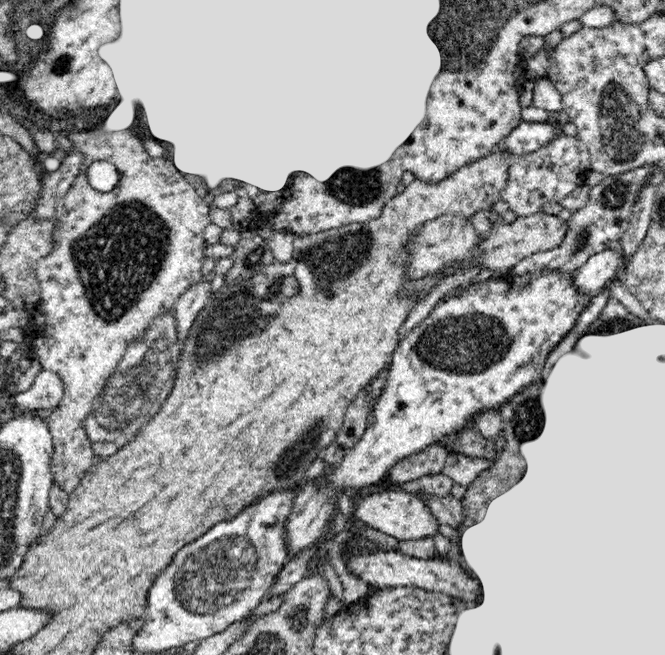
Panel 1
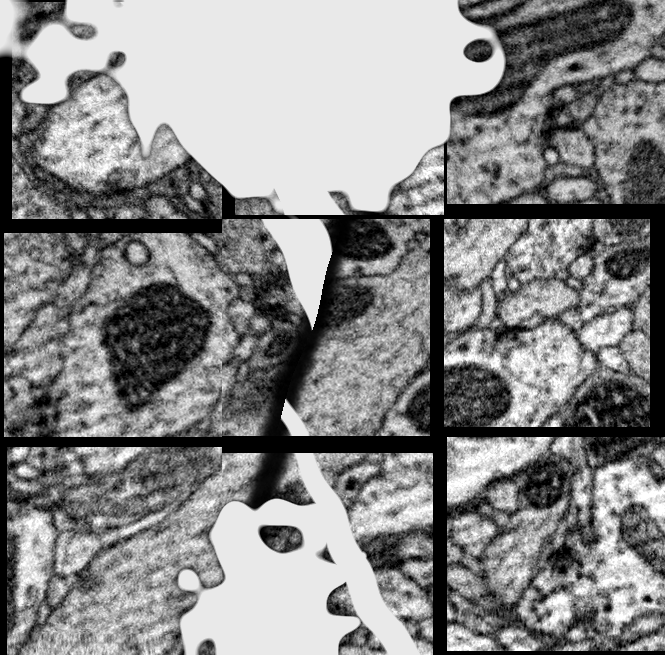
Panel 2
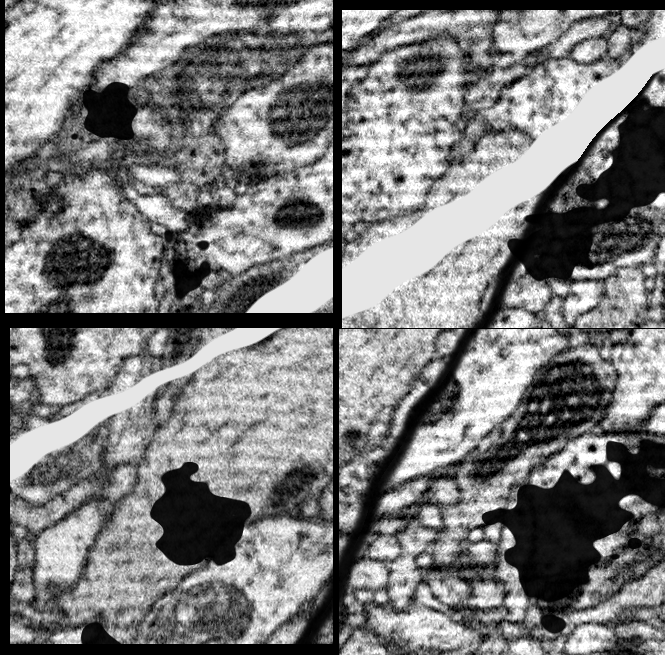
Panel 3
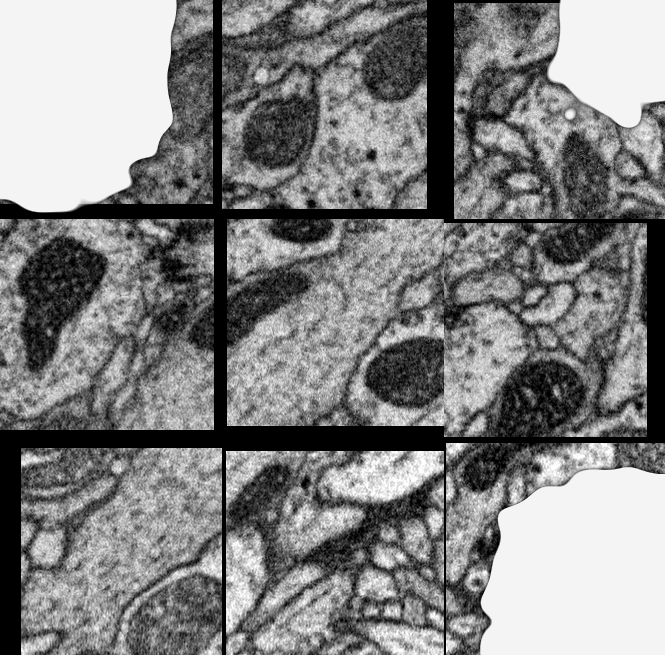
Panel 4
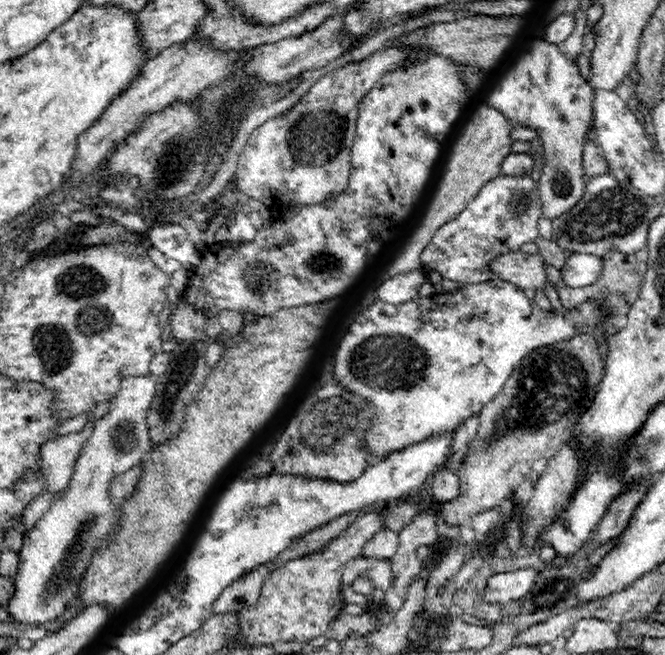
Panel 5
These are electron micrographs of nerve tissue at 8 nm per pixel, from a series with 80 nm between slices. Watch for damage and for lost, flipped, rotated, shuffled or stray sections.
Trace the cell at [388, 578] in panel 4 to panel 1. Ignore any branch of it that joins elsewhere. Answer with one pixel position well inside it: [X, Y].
[405, 515]

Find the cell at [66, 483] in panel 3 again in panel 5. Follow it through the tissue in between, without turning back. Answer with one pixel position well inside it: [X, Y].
[4, 506]

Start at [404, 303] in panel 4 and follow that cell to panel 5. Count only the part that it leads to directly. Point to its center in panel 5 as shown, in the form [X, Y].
[404, 288]

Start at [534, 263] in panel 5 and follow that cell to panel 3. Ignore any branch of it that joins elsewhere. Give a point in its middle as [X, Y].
[535, 293]

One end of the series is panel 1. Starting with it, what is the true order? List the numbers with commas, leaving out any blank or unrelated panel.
1, 2, 4, 3, 5

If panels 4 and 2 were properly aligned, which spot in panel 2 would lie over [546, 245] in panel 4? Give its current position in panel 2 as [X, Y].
[614, 261]

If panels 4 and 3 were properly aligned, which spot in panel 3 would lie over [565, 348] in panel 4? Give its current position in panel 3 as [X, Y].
[582, 346]

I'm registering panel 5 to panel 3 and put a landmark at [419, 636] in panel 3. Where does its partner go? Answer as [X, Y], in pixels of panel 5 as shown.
[420, 636]

